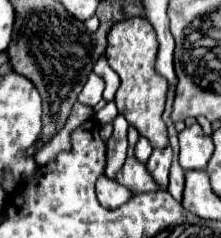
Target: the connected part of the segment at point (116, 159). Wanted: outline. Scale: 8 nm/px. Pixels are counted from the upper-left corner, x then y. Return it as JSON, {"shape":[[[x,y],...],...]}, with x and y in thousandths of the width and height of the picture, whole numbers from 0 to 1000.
{"shape":[[[534,483],[516,500],[507,576],[480,592],[480,718],[471,718],[471,735],[489,735],[498,752],[525,752],[525,727],[543,718],[543,702],[570,676],[570,634],[579,634],[570,559],[579,559],[579,508],[561,508],[561,492]]]}

